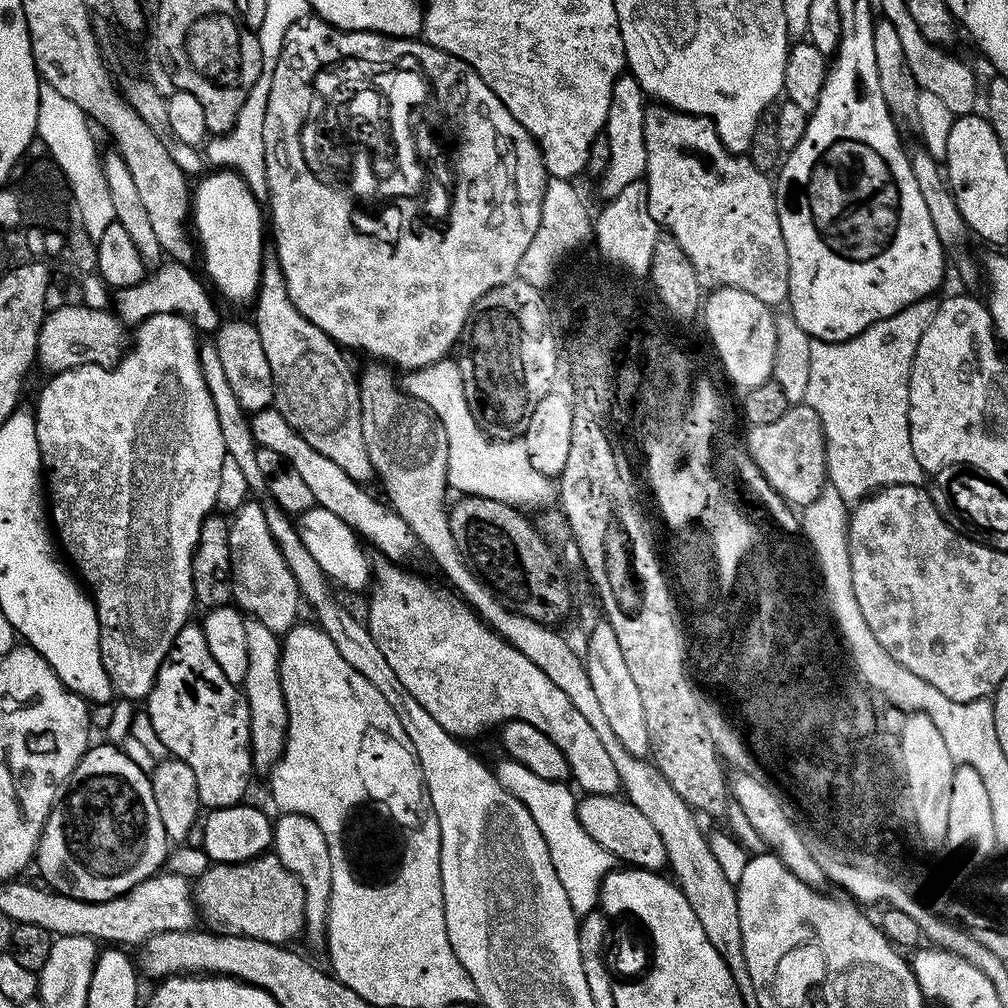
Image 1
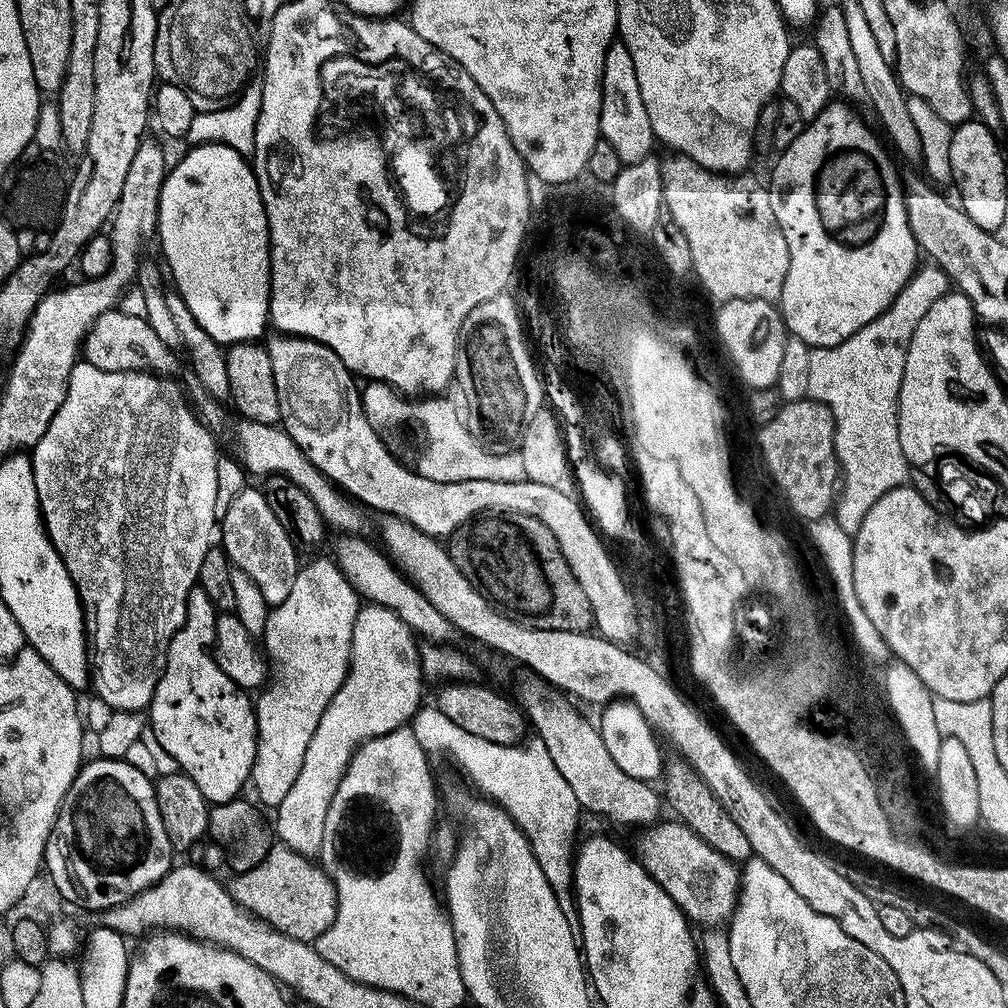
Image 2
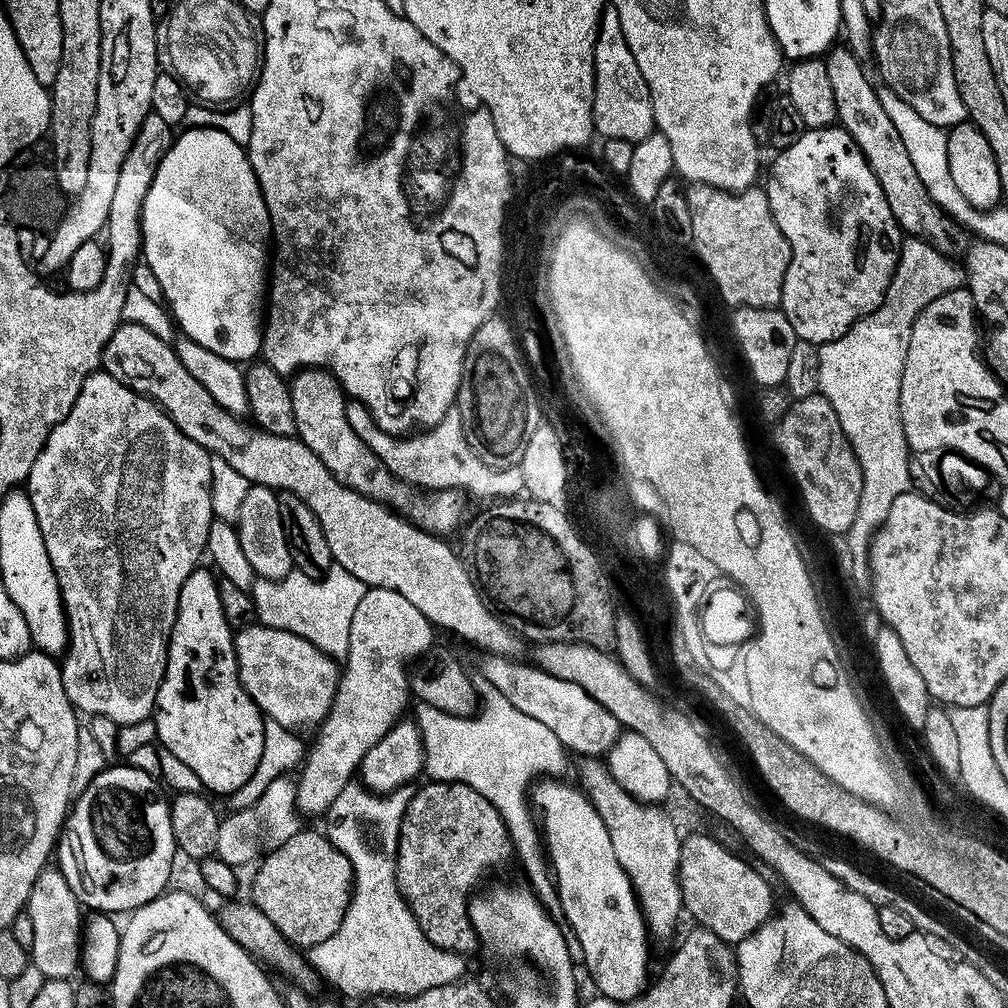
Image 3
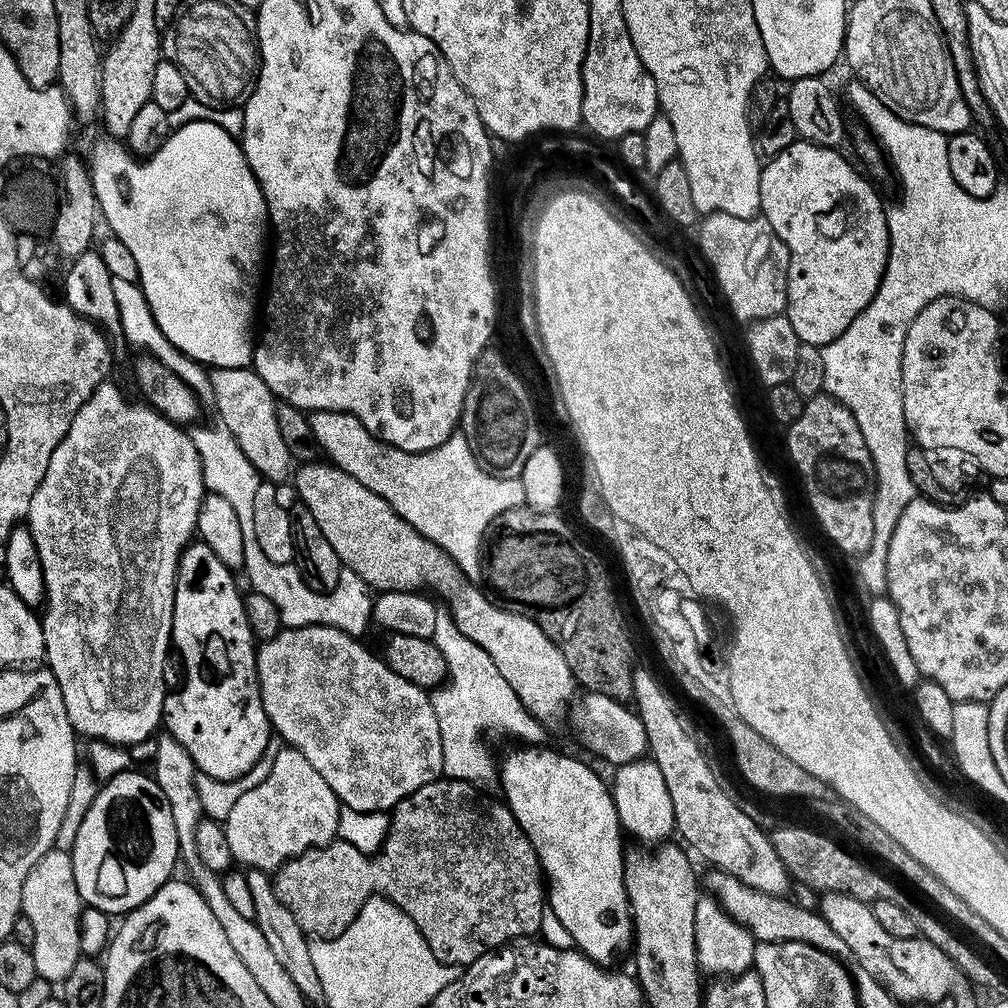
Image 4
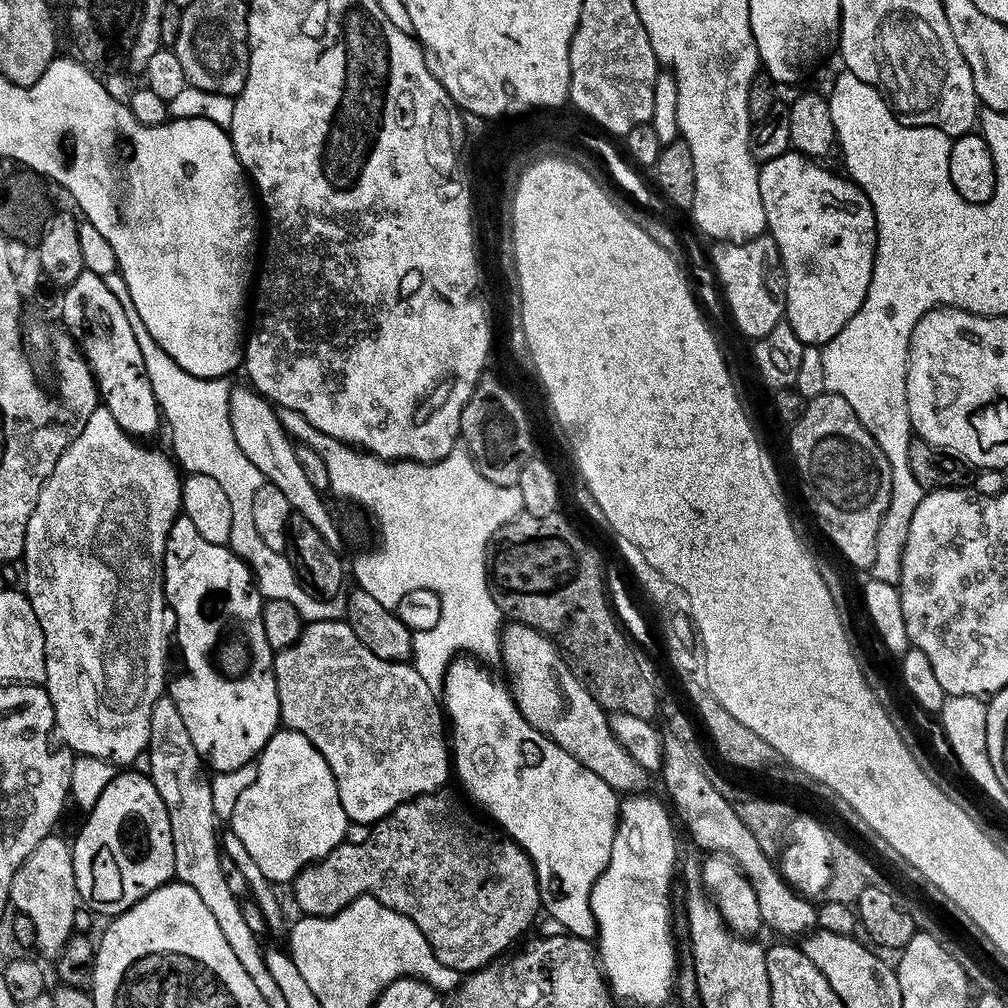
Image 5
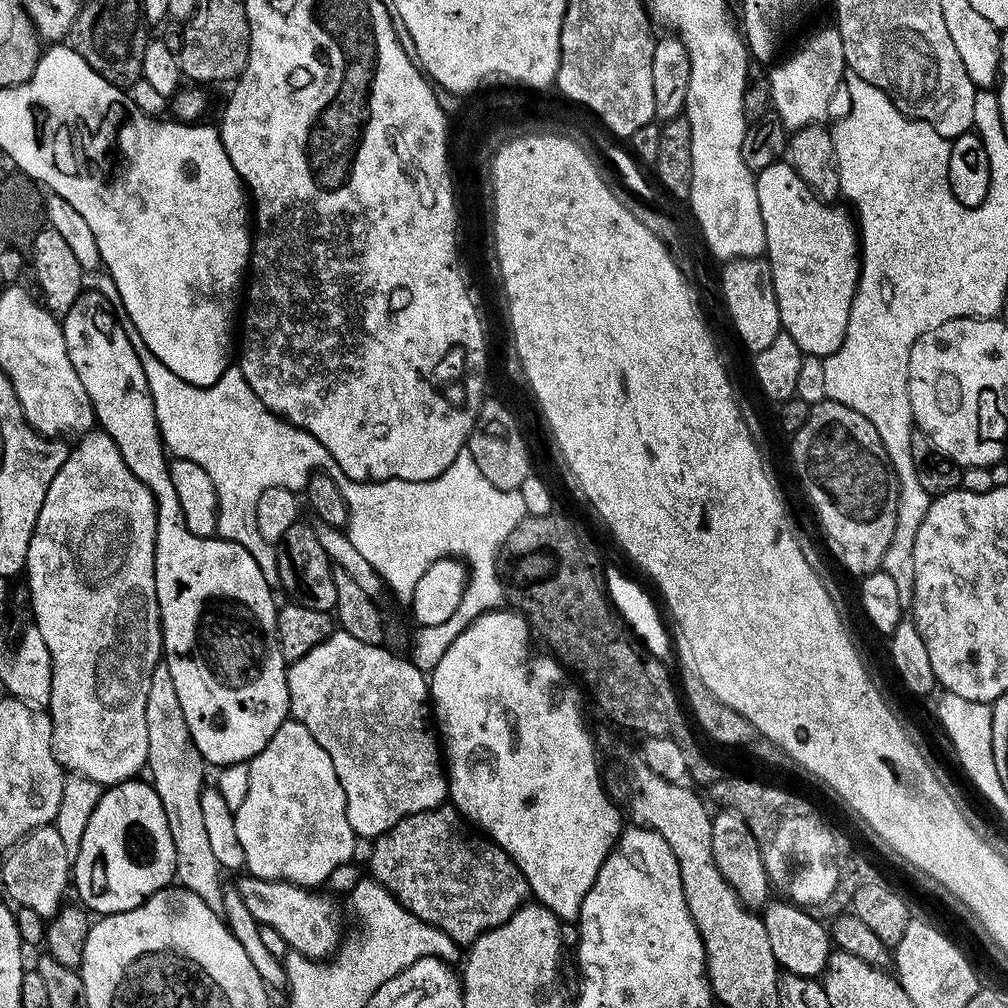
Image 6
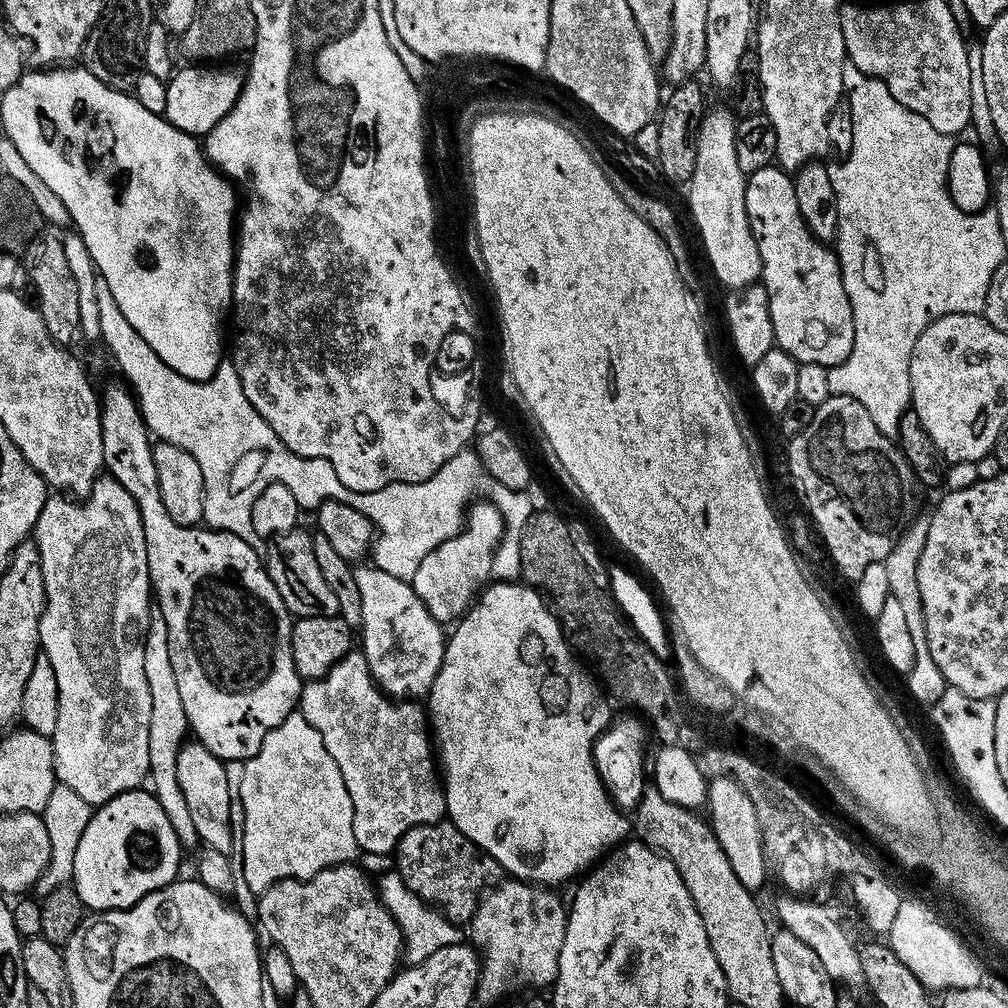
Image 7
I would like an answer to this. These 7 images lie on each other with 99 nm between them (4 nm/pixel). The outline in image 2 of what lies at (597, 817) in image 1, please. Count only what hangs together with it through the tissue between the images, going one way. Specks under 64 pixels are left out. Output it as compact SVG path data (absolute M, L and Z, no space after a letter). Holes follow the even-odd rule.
M669 819L669 824L657 822L634 847L640 865L649 872L666 890L674 902L693 925L724 926L731 921L740 898L741 869L733 861L727 860L714 846L710 846L694 830L690 830L679 820Z

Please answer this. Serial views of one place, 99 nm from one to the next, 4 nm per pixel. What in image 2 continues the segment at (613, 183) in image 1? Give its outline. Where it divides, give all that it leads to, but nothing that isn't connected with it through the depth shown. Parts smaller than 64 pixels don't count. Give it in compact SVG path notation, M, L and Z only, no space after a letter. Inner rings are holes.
M614 42L608 47L602 70L602 110L600 111L600 134L618 150L618 158L624 164L642 162L653 155L654 137L646 106L642 106L642 94L638 90L638 74L634 74L634 58L623 42Z

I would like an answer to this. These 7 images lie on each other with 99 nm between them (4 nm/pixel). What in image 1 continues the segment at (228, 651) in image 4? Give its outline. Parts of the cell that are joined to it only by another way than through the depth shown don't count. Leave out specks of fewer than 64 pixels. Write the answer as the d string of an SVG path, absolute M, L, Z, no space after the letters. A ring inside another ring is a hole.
M189 622L184 625L182 630L178 630L178 638L174 638L174 642L170 646L170 650L166 654L162 666L158 670L154 686L146 697L146 711L150 722L153 723L154 730L157 732L158 737L161 738L163 745L168 748L169 753L175 759L186 762L186 766L190 766L190 770L194 770L194 778L198 778L198 798L205 809L211 810L239 805L245 799L243 796L244 791L248 788L248 779L251 778L252 772L254 773L250 710L248 709L248 703L246 702L243 691L237 685L232 684L230 678L226 678L226 674L222 674L222 666L218 666L218 662L214 662L214 654L210 654L210 646L206 646L206 634L199 623Z

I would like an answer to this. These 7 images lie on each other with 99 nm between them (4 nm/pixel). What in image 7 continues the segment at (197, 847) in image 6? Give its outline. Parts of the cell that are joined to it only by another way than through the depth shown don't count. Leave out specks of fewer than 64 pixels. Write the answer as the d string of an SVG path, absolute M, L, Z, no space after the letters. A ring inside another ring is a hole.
M158 610L153 611L148 623L142 666L146 670L146 686L150 686L150 766L148 767L150 784L152 780L150 788L162 810L166 810L166 818L170 818L170 826L174 826L174 834L181 849L188 850L192 847L195 849L201 843L201 838L198 830L194 830L194 821L186 806L186 798L182 798L182 786L178 786L178 754L186 743L190 729L186 710L182 710L182 697L178 694L174 666L170 666L170 642L166 630L166 618L162 618Z

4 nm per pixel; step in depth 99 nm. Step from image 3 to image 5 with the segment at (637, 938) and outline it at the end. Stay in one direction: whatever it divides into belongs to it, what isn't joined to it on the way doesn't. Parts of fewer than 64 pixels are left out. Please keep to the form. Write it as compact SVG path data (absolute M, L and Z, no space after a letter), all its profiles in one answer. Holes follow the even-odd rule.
M456 658L448 665L448 672L445 674L442 704L446 709L447 719L450 721L450 744L454 751L455 779L457 776L464 783L465 790L497 820L493 821L499 825L504 835L510 837L515 844L519 844L528 853L528 857L532 859L532 864L536 868L536 881L540 887L540 903L543 911L545 913L548 911L564 927L561 929L567 935L581 936L582 939L591 941L598 932L596 919L592 913L592 905L590 903L592 888L598 882L601 874L608 868L608 863L610 862L610 852L616 837L616 821L620 819L618 793L609 784L602 782L602 778L598 778L598 774L586 770L586 766L579 764L562 746L555 744L549 736L544 736L534 726L530 726L530 722L516 708L516 701L513 699L511 691L503 683L501 683L502 685L495 684L486 673L480 672L480 669L482 669L481 665L473 662L471 659Z

